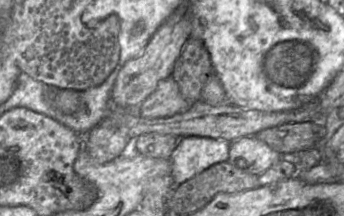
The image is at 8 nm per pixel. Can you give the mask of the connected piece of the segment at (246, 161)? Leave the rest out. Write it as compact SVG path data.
M251 135L231 142L227 161L248 173L260 175L281 158L281 153L273 150L256 135Z

